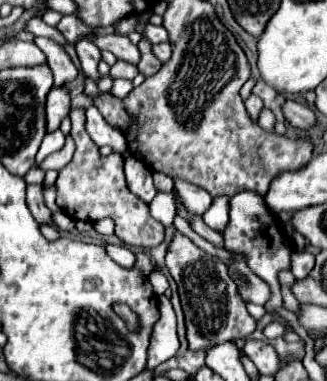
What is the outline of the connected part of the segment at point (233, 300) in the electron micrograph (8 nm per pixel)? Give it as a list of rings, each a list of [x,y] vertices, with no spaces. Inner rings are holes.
[[[175,232],[167,248],[165,266],[179,286],[181,306],[185,312],[187,340],[191,350],[207,350],[213,344],[247,338],[255,330],[255,318],[247,312],[245,302],[237,292],[237,284],[231,280],[227,266],[213,256],[207,256],[185,234]]]

